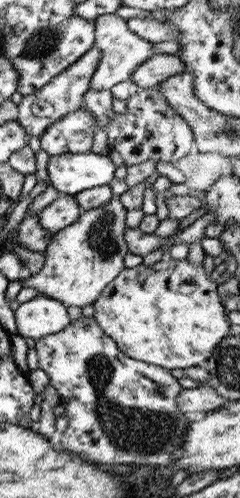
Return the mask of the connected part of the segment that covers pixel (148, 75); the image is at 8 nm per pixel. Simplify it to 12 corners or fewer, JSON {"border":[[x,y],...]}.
{"border":[[155,54],[136,67],[130,79],[151,88],[185,73],[175,54]]}

